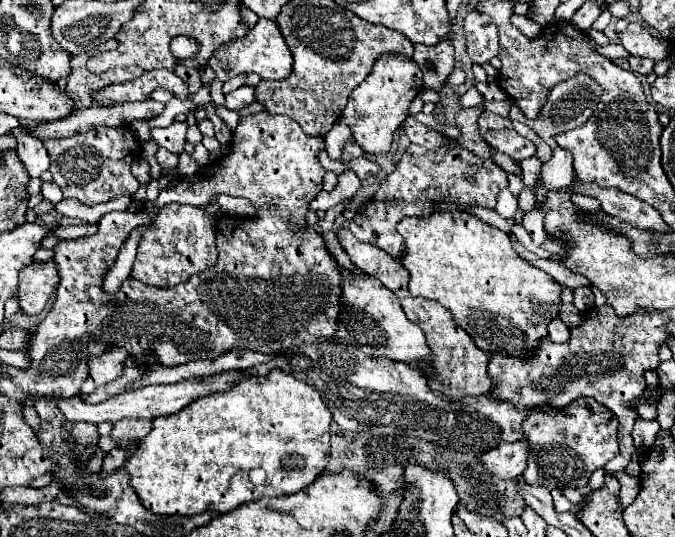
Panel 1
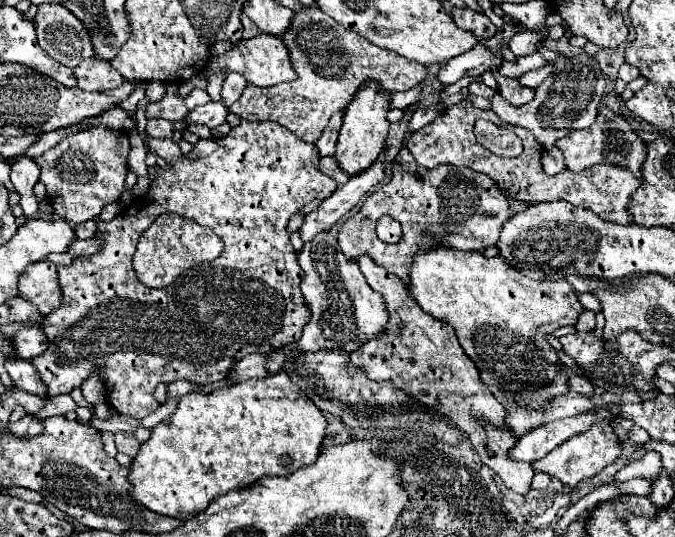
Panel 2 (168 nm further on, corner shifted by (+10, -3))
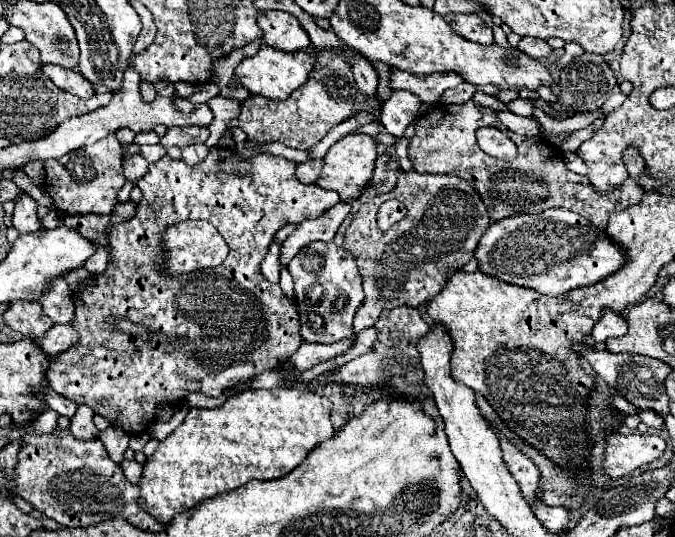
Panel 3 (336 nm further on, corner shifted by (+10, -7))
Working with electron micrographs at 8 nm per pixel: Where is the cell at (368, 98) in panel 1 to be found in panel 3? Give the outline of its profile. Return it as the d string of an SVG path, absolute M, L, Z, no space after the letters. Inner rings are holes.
M346 134L346 136L342 136L328 150L328 154L324 156L324 168L320 172L320 180L316 180L316 186L324 188L324 190L338 192L342 202L354 202L356 198L360 198L364 188L372 180L374 162L378 158L376 148L378 146L376 146L376 140L372 136L364 136L364 134Z

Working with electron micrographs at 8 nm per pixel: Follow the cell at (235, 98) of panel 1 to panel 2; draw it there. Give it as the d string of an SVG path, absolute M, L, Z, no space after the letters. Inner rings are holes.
M218 100L218 102L208 102L204 106L194 108L184 120L186 120L187 126L190 124L205 124L213 129L221 125L226 120L226 116L228 116L228 106L224 104L224 100Z

